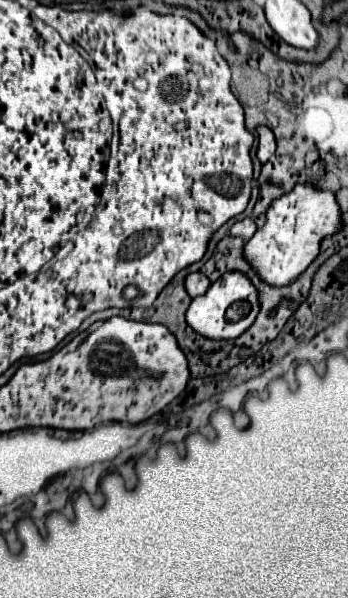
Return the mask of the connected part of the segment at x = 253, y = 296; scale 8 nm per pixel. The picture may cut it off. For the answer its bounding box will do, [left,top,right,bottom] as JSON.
[186,271,260,339]

